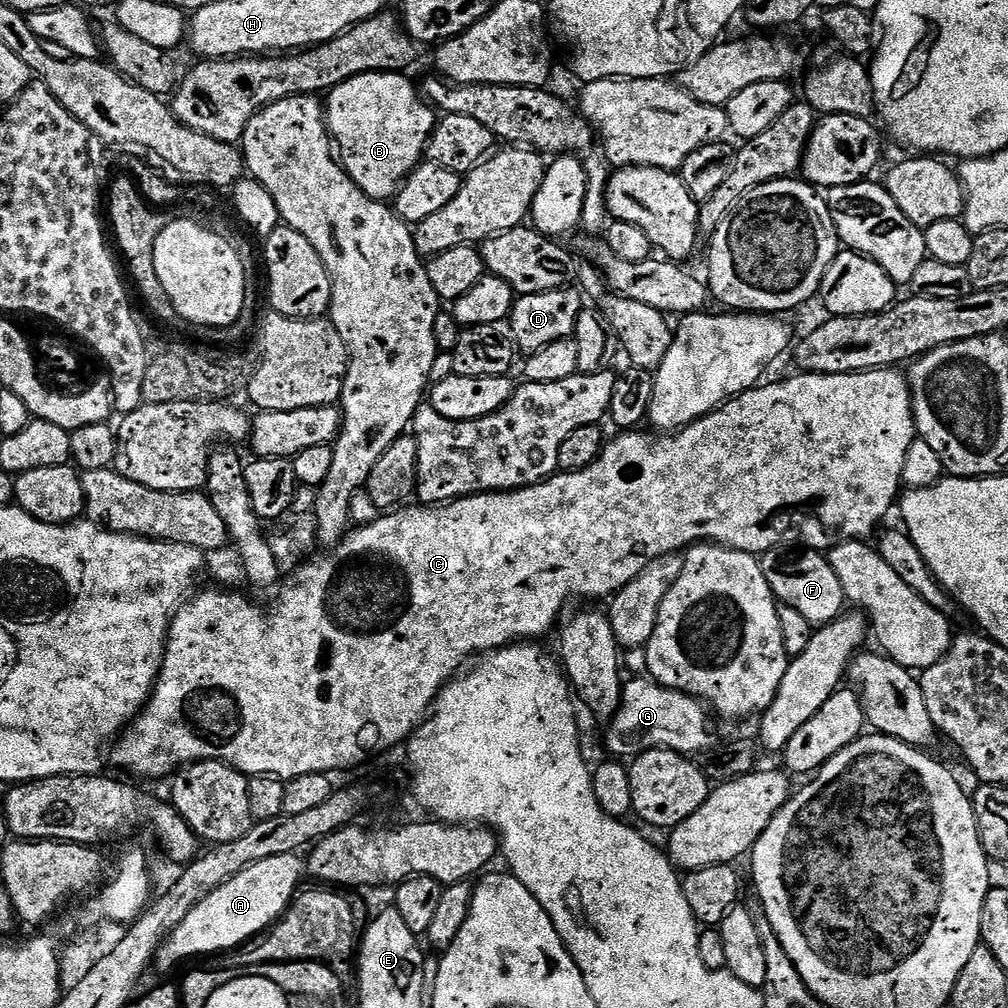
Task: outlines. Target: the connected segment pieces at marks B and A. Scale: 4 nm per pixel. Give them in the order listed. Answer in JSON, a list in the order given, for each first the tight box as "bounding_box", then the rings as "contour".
[{"bounding_box":[326,71,438,202],"contour":[[[403,71],[363,72],[336,85],[326,96],[326,123],[340,163],[362,194],[385,202],[395,197],[406,177],[425,159],[428,140],[438,119],[437,109],[404,75]]]},{"bounding_box":[159,854,305,964],"contour":[[[282,854],[278,858],[254,862],[254,866],[234,874],[234,878],[206,894],[194,910],[182,918],[160,949],[159,963],[172,964],[187,956],[203,958],[217,952],[236,950],[240,945],[249,943],[284,915],[301,887],[300,872],[302,876],[305,868],[305,861],[299,855]]]}]

